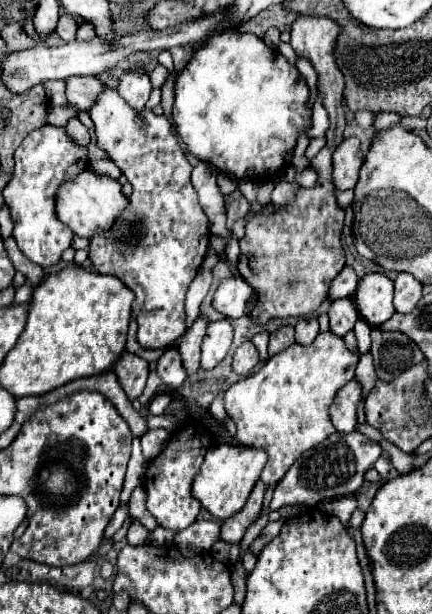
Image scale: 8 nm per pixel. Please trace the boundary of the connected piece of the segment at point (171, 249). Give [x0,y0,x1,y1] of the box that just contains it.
[88,87,210,349]

